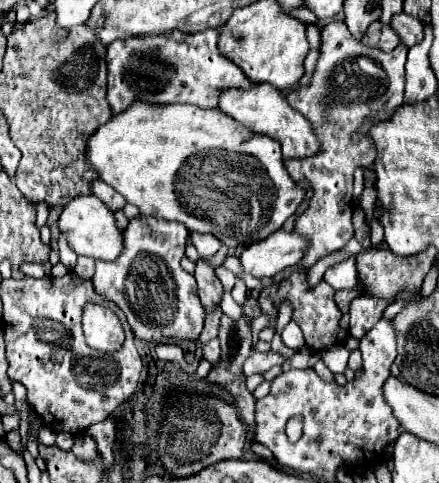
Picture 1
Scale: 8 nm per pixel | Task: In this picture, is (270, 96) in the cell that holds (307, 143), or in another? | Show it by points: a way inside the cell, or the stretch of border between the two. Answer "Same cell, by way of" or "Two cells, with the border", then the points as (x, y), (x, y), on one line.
Same cell, by way of (309, 140), (304, 131)

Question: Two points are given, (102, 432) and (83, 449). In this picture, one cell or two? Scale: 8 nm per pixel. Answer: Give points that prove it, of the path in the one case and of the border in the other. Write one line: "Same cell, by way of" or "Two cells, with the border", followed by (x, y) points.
Two cells, with the border (85, 431), (88, 435), (90, 435), (90, 437), (93, 437), (96, 440), (98, 451), (101, 453), (100, 457)

